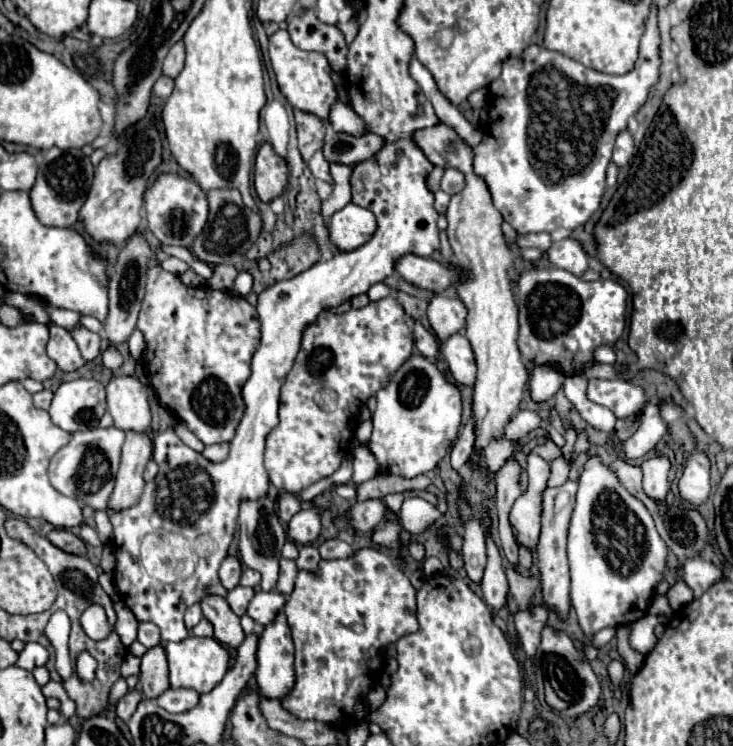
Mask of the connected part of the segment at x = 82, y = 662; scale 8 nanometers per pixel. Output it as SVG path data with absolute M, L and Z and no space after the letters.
M83 652L77 656L77 662L75 662L75 670L77 670L77 676L81 680L91 680L95 676L95 668L97 668L97 662L91 654Z

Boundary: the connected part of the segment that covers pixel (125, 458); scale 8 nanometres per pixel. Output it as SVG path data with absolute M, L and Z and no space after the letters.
M127 432L127 440L123 444L123 454L121 454L121 466L117 472L117 484L109 500L109 506L113 510L129 508L139 500L145 486L143 470L151 460L151 454L153 454L153 444L149 434Z

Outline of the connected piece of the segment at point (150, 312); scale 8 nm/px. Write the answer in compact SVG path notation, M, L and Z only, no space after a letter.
M153 266L147 272L145 298L141 304L137 328L145 334L147 350L143 360L159 402L167 406L179 420L185 420L189 430L197 434L203 444L231 442L245 412L241 388L251 374L249 364L255 348L259 346L261 324L255 308L245 298L223 290L211 290L209 286L185 286L177 274L171 274L161 266Z

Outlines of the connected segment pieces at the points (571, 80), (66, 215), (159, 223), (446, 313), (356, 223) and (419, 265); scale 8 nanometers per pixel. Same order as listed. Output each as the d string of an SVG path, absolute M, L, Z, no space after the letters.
M655 2L641 36L639 60L635 68L623 76L597 72L579 64L577 60L571 60L537 44L531 44L521 56L503 62L501 76L489 86L491 110L483 126L485 140L475 148L473 168L475 174L487 182L495 208L517 234L553 232L559 228L575 230L593 216L605 192L605 170L611 162L615 138L619 132L627 130L629 118L633 118L647 102L649 90L659 82L659 68L661 36Z
M51 148L41 160L37 182L29 192L39 222L45 226L59 226L59 228L73 226L77 222L83 200L87 198L91 182L93 182L93 166L81 150Z
M159 174L155 182L147 188L145 198L145 218L147 218L147 230L155 234L155 238L161 244L173 244L173 246L191 246L195 242L195 236L203 230L207 216L209 216L209 204L207 204L207 192L199 188L199 184L193 178L179 176L179 174Z
M433 296L427 308L427 316L431 322L433 332L437 338L443 342L451 338L455 332L463 332L465 322L467 322L467 308L459 298L449 298L449 296Z
M351 202L331 216L329 240L343 252L355 250L373 236L375 228L377 228L375 214Z
M405 254L395 262L395 272L413 286L443 292L455 284L455 276L459 274L457 268L449 270L441 262L433 258L423 258L417 254Z

